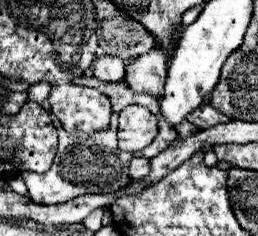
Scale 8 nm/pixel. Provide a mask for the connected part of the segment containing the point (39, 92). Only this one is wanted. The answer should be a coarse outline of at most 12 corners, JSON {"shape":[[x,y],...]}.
{"shape":[[36,83],[28,91],[28,99],[36,103],[48,101],[50,85]]}

